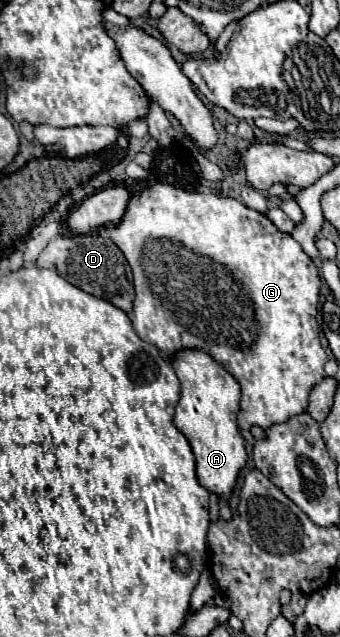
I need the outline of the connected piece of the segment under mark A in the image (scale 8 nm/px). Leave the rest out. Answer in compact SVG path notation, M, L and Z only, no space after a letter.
M180 349L172 355L172 367L180 379L182 391L174 413L174 425L188 439L196 457L196 475L208 491L228 497L240 469L246 465L244 439L236 425L240 405L240 385L214 357L200 349Z

